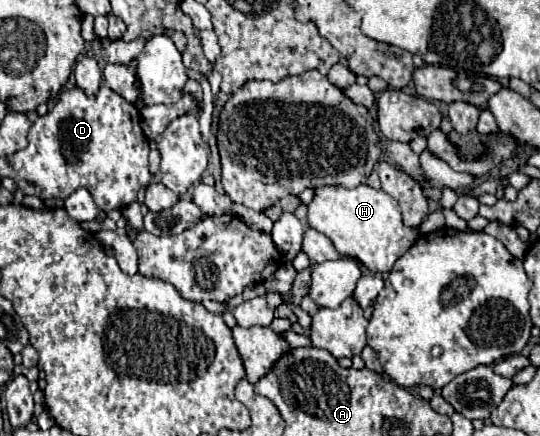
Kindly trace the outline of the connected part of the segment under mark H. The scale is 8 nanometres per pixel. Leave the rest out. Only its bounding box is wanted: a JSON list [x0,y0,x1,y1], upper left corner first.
[306,185,418,273]

